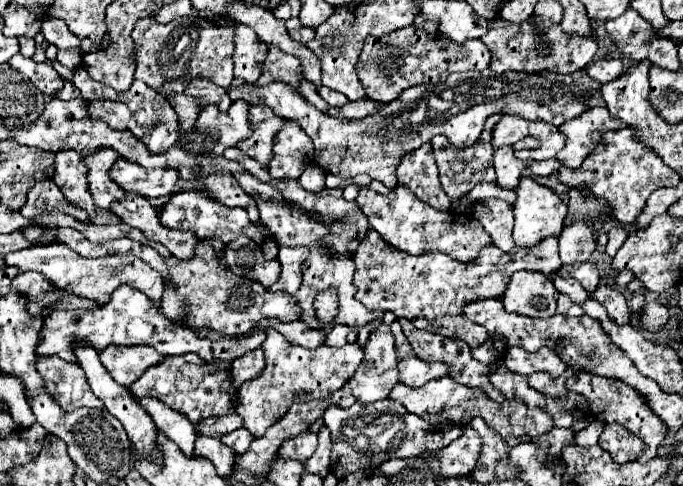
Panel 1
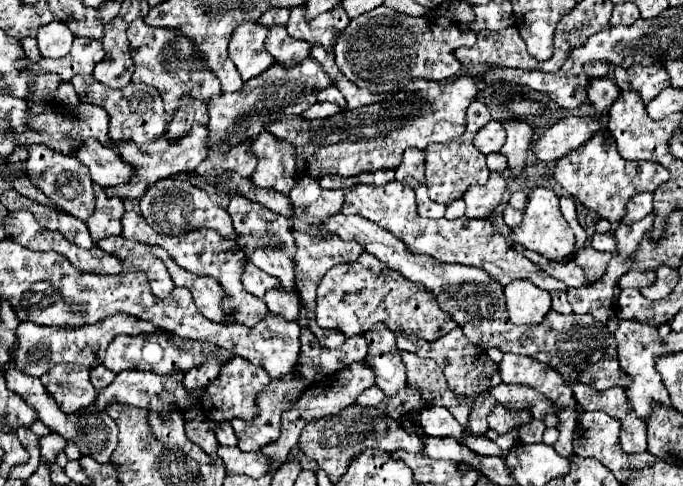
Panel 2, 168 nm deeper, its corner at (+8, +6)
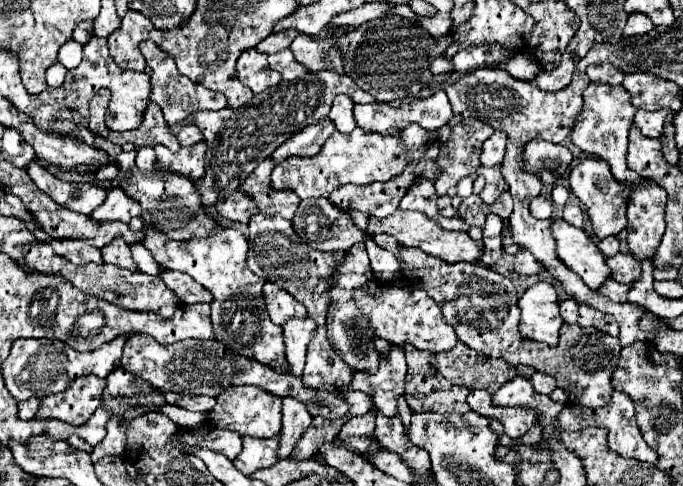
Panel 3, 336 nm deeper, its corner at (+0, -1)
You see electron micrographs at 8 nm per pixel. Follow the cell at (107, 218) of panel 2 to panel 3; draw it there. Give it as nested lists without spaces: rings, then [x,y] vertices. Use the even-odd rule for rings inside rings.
[[[114,238],[110,244],[106,244],[102,248],[102,258],[104,262],[108,264],[116,264],[120,268],[126,268],[126,270],[136,270],[136,264],[132,260],[132,254],[130,254],[130,248],[126,246],[124,238]]]

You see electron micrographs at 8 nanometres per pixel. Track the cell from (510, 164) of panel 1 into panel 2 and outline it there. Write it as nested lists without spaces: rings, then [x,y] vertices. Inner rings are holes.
[[[490,173],[490,179],[484,187],[468,187],[464,193],[466,217],[470,219],[488,219],[496,207],[502,203],[506,191],[506,175]]]

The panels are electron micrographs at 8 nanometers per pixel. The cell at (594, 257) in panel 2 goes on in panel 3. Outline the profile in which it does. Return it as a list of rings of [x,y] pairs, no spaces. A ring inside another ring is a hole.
[[[616,254],[614,258],[606,260],[606,266],[610,268],[610,278],[622,284],[632,282],[632,278],[640,276],[640,266],[634,264],[636,260],[630,254]]]

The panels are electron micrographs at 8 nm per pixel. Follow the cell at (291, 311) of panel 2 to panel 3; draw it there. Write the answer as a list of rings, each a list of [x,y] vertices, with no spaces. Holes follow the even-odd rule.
[[[288,318],[282,326],[284,346],[286,346],[286,360],[292,368],[292,374],[300,376],[304,370],[306,348],[312,338],[312,330],[316,330],[316,322],[312,318]]]

